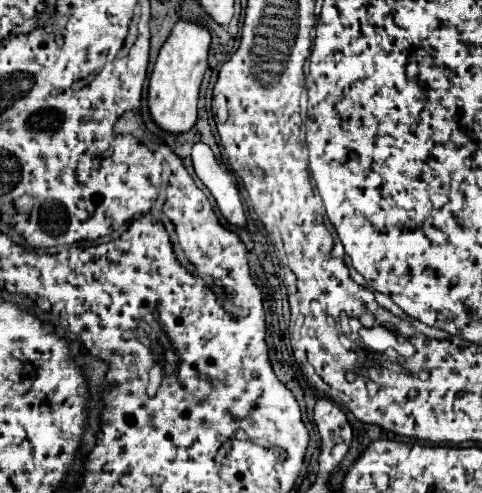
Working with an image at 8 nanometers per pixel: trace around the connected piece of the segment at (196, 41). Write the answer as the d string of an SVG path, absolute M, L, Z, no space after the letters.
M179 20L171 36L163 44L153 74L149 78L149 90L147 90L149 114L161 130L169 134L183 134L195 126L197 96L199 96L203 74L207 70L209 44L211 44L211 34L189 20Z

